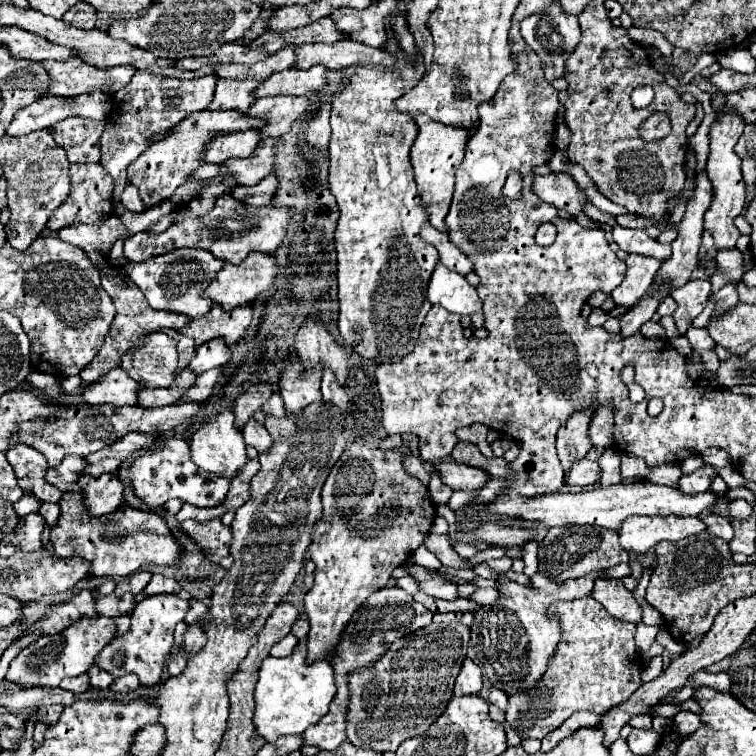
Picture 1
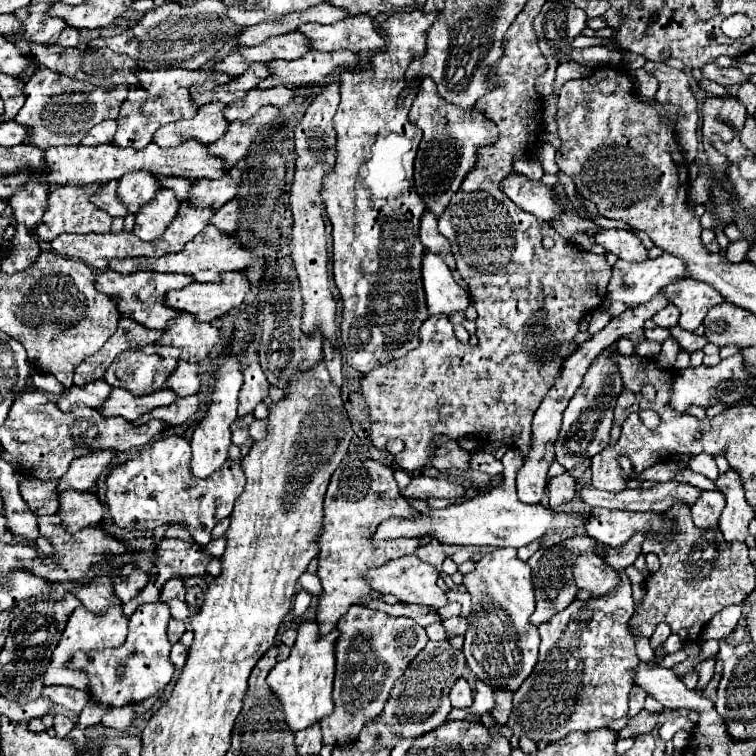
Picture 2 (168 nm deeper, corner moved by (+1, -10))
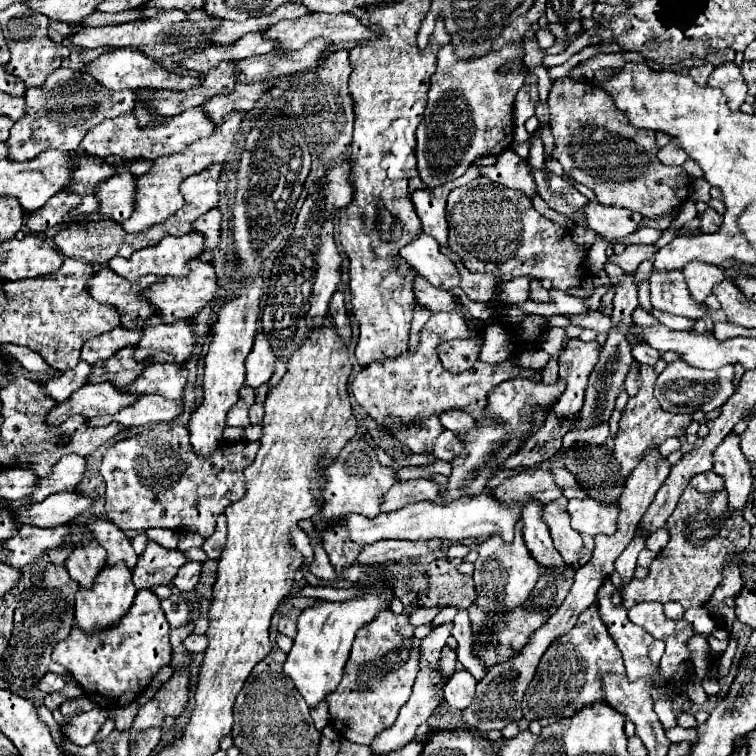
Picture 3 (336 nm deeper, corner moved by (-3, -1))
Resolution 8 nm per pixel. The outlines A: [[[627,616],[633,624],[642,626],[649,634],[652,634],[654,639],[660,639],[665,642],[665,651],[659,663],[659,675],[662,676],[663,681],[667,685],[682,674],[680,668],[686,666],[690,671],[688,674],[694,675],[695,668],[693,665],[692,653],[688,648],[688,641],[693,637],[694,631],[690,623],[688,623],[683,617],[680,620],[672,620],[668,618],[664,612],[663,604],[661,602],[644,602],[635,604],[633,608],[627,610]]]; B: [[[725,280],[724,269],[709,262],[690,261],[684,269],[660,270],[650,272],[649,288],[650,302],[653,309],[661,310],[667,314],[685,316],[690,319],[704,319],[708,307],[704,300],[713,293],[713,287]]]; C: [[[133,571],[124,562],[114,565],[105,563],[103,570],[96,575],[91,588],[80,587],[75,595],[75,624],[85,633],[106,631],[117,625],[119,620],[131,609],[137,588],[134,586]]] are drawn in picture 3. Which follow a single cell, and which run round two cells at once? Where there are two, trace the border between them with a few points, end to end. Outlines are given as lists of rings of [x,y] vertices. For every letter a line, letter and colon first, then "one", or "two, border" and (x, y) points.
A: one
B: two, border (683, 269), (682, 273), (690, 295), (699, 302), (704, 303)
C: one

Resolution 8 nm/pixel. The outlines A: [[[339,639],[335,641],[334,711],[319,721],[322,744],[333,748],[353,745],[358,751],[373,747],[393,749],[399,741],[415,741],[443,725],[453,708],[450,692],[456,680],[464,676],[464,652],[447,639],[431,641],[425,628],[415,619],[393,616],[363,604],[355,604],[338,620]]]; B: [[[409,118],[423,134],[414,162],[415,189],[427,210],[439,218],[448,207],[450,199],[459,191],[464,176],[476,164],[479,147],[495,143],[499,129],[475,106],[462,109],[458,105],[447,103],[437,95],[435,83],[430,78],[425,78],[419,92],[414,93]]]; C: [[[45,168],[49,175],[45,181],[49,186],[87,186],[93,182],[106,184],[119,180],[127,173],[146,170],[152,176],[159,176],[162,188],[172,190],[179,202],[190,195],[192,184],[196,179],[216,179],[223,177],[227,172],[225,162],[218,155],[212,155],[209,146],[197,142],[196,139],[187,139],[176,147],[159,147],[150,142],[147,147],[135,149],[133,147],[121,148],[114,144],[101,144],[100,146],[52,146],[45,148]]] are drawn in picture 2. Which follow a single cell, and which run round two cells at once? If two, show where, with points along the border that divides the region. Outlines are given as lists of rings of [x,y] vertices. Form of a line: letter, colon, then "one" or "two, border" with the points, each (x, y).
A: two, border (429, 640), (394, 681), (378, 716), (372, 718), (359, 731), (352, 744)
B: one
C: two, border (160, 177), (162, 175), (172, 175), (185, 177), (193, 181)

